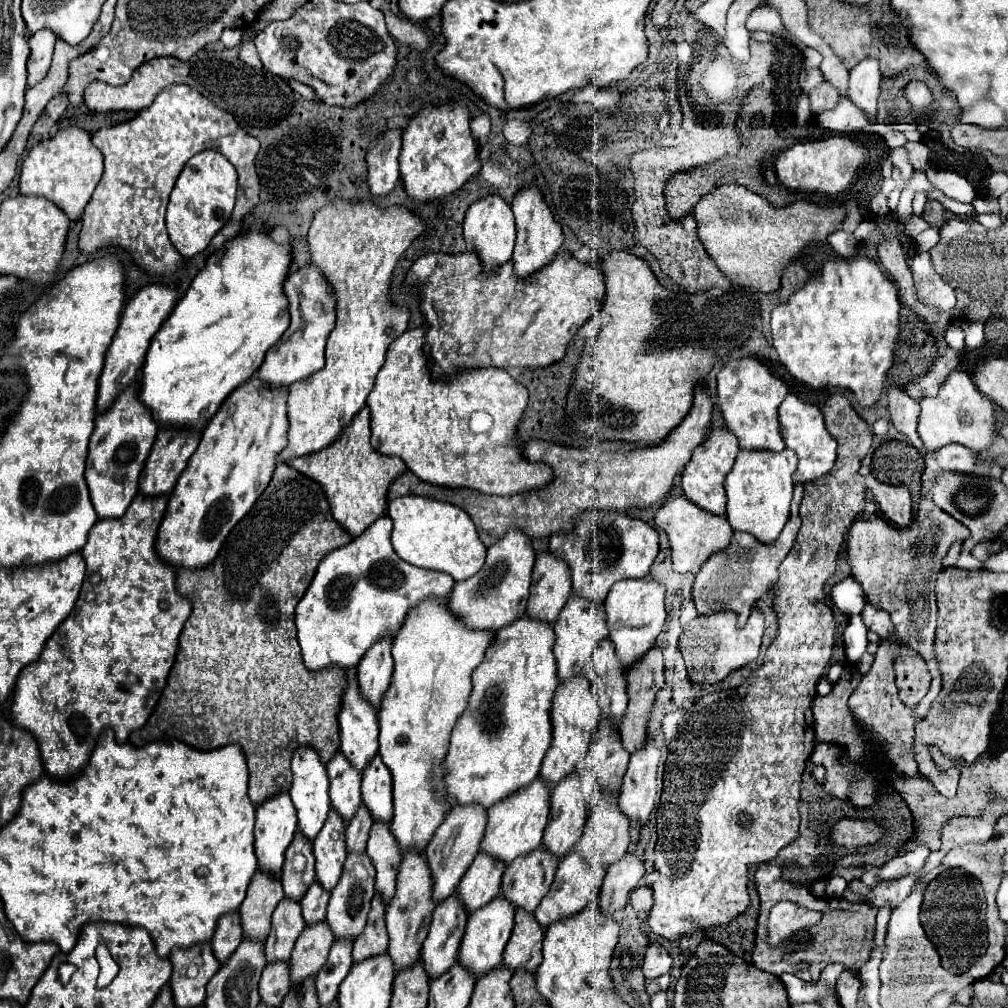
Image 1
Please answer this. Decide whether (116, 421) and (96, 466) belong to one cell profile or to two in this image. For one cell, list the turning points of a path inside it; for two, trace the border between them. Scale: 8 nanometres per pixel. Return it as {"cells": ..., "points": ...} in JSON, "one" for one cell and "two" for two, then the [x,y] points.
{"cells":"one","points":[[107,455]]}

